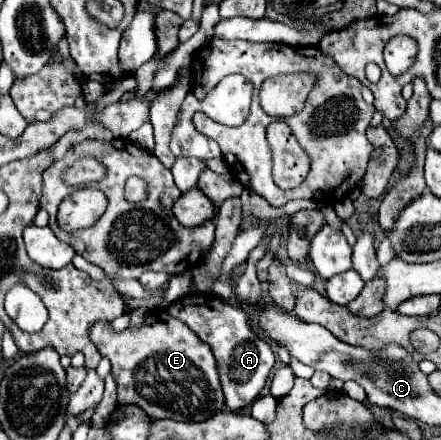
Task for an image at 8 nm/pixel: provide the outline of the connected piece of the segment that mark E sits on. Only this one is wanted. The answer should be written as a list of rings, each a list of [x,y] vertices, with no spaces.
[[[152,309],[140,329],[126,329],[122,333],[110,331],[108,323],[96,323],[90,327],[90,339],[112,363],[120,405],[138,405],[152,419],[168,417],[194,423],[206,421],[218,411],[226,411],[210,345],[198,341],[182,321],[170,317],[166,311]]]

